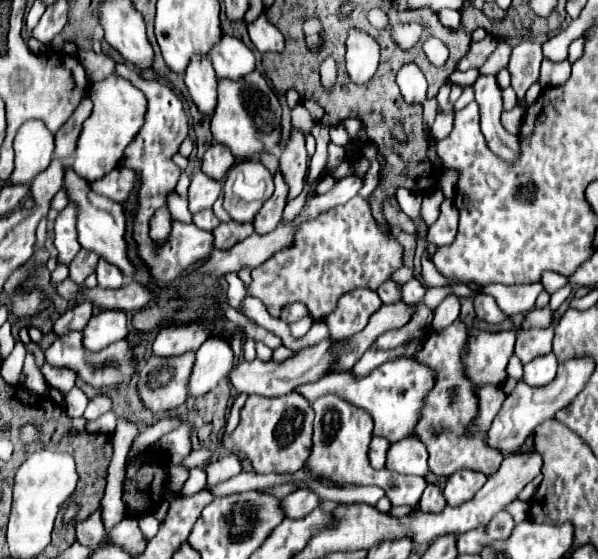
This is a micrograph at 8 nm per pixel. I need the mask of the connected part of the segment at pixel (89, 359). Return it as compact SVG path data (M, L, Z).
M70 332L66 336L56 338L56 342L46 350L46 360L52 366L62 366L62 368L70 366L84 382L92 384L94 388L110 388L110 390L122 390L124 386L128 386L138 368L138 360L134 356L134 346L128 340L110 344L100 352L88 352L82 346L82 332Z

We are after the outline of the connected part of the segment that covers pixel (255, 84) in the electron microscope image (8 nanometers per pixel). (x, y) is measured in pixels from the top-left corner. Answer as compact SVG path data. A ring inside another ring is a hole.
M258 70L240 80L218 80L218 104L212 114L214 142L224 144L236 158L252 158L258 152L272 150L280 140L280 102Z

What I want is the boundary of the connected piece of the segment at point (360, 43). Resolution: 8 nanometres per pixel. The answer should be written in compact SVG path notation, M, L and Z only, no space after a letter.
M350 28L348 30L348 40L346 40L346 70L350 76L366 76L366 80L372 78L372 74L378 68L380 60L380 46L376 40L366 34L360 28Z

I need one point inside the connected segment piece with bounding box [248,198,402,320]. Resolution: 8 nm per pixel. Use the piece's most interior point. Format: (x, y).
(342, 249)

